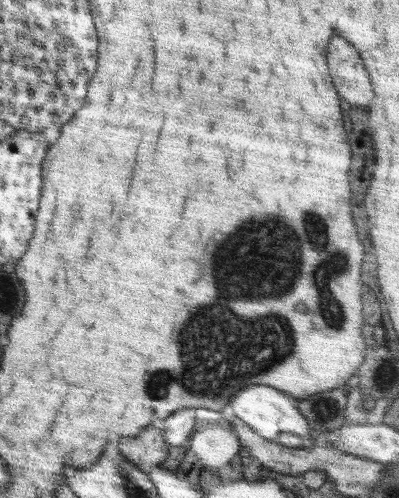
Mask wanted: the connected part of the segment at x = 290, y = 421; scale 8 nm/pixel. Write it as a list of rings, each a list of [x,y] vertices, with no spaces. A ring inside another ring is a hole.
[[[250,384],[230,400],[230,406],[237,418],[243,420],[254,432],[266,440],[275,441],[282,432],[294,432],[303,437],[310,436],[308,419],[296,407],[298,399],[286,395],[284,391],[266,385]]]

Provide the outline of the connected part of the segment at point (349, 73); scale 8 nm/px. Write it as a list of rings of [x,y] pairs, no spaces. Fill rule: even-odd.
[[[334,36],[328,52],[328,68],[338,94],[350,104],[366,106],[372,98],[372,84],[356,48],[342,36]]]

